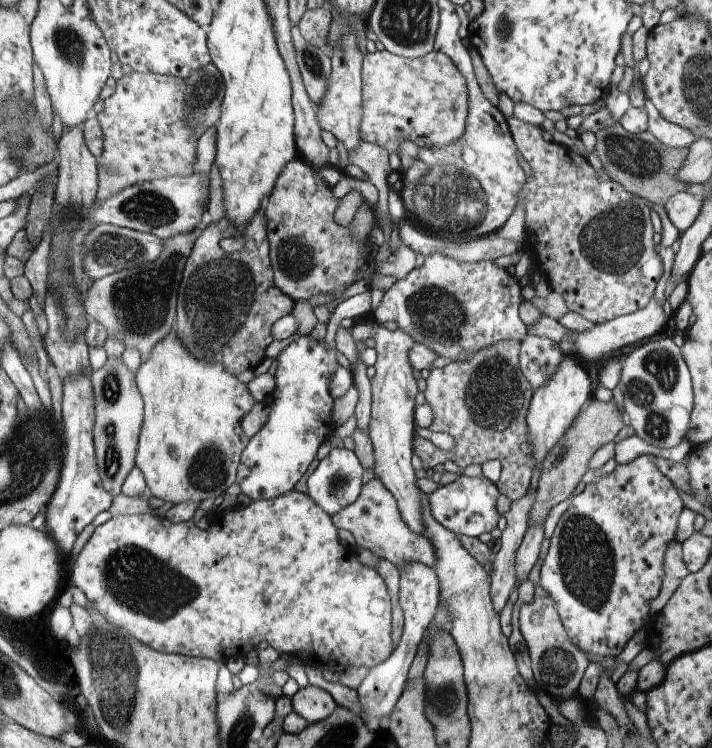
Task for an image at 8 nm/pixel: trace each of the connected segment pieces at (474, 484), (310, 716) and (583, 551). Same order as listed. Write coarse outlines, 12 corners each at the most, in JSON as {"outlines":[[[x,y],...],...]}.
{"outlines":[[[460,475],[429,494],[455,535],[502,528],[498,486]],[[308,684],[292,697],[310,725],[329,719],[337,702]],[[656,457],[581,488],[540,569],[570,640],[653,618],[681,500]]]}

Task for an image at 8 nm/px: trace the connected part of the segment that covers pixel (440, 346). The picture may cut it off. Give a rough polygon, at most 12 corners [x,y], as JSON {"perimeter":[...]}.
{"perimeter":[[425,258],[374,312],[439,357],[525,340],[523,286]]}

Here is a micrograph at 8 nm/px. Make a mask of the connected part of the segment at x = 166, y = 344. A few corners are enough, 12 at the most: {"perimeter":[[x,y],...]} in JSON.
{"perimeter":[[175,331],[142,361],[136,466],[173,505],[238,480],[257,402]]}

